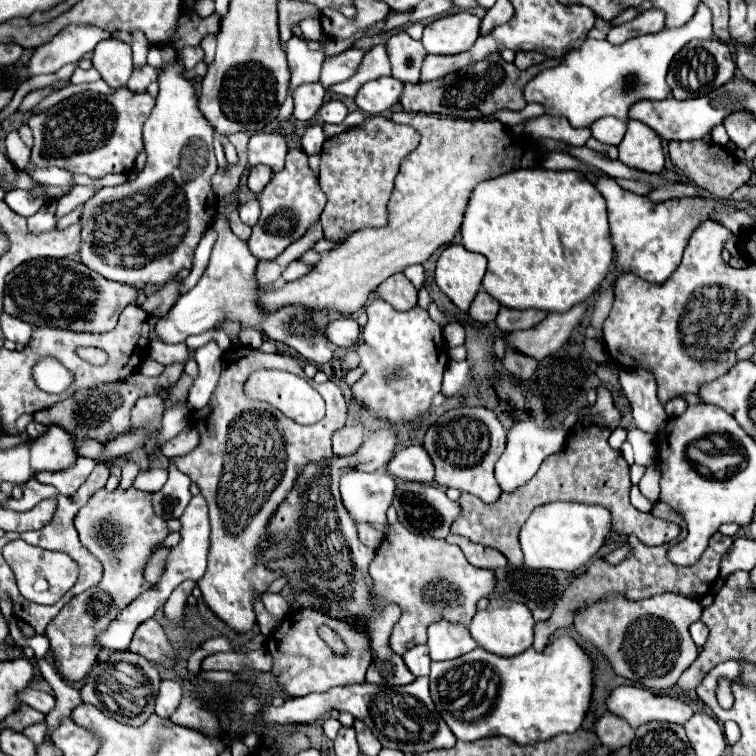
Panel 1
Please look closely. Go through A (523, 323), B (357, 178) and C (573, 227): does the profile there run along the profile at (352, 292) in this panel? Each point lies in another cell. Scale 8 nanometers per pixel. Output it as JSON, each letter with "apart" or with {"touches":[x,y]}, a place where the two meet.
{"A":"apart","B":{"touches":[396,174]},"C":{"touches":[489,179]}}

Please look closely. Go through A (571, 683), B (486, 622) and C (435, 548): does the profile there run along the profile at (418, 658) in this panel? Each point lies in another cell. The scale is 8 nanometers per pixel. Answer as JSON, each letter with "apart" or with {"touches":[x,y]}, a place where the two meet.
{"A":{"touches":[429,668]},"B":"apart","C":{"touches":[412,647]}}

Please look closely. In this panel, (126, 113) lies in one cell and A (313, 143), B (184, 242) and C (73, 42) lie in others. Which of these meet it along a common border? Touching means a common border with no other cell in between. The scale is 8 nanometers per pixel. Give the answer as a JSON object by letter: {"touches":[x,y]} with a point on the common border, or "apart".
{"A":"apart","B":{"touches":[144,124]},"C":"apart"}

